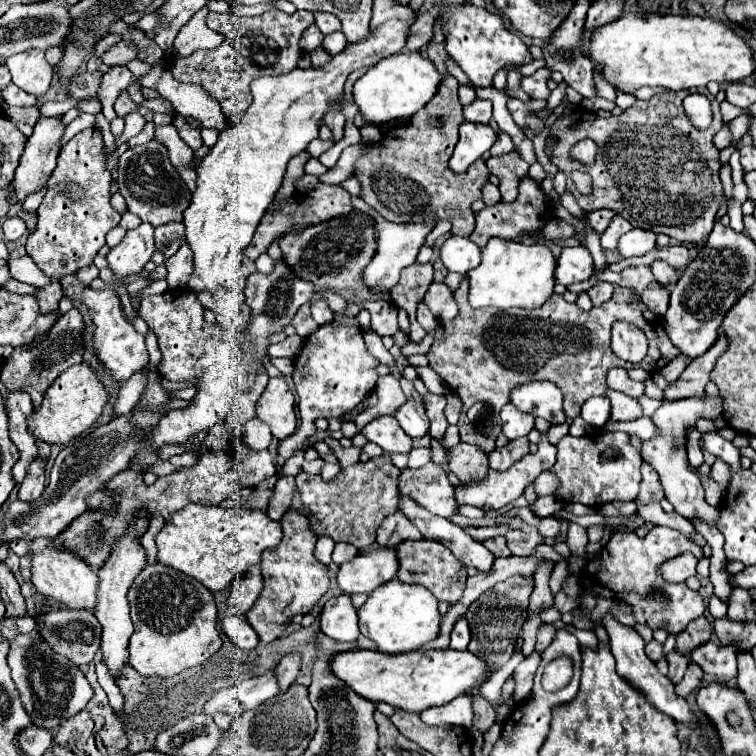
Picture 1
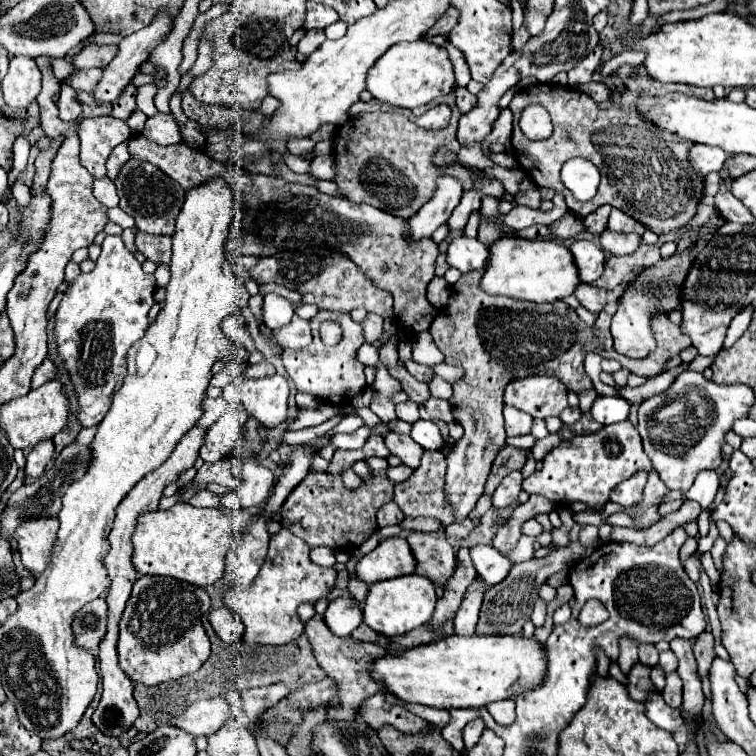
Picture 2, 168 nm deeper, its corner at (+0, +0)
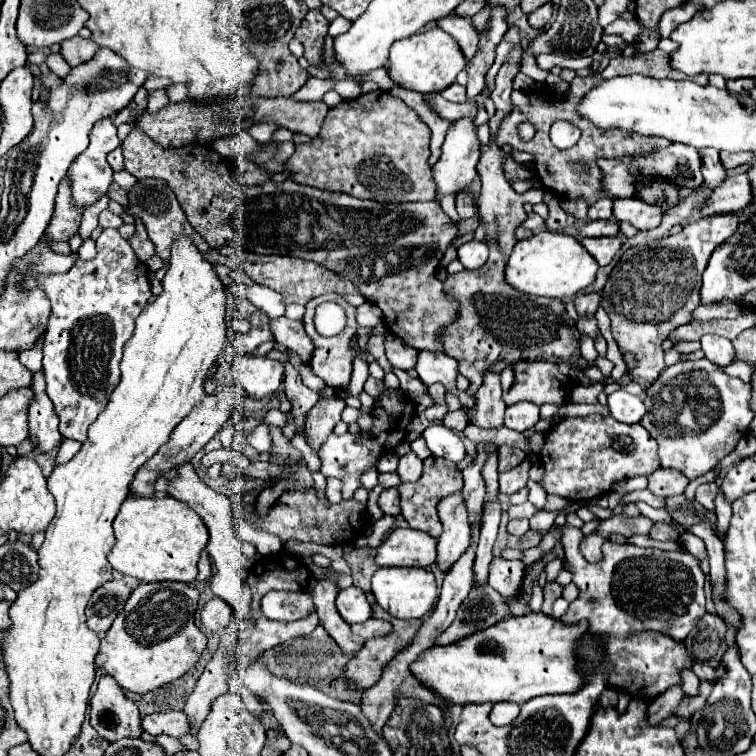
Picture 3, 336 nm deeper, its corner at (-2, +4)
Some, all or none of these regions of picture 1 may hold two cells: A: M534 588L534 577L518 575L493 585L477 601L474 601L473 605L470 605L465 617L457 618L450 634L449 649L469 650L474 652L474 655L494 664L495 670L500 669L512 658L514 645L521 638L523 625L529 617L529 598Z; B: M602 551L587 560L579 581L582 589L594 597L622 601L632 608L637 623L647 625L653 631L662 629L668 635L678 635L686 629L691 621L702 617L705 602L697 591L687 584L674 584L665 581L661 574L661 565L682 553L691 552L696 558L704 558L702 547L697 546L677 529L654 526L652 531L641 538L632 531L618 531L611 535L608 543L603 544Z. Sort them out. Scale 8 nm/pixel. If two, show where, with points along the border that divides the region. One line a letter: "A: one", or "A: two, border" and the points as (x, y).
A: two, border (465, 617), (470, 630), (470, 640), (466, 647), (467, 649)
B: one

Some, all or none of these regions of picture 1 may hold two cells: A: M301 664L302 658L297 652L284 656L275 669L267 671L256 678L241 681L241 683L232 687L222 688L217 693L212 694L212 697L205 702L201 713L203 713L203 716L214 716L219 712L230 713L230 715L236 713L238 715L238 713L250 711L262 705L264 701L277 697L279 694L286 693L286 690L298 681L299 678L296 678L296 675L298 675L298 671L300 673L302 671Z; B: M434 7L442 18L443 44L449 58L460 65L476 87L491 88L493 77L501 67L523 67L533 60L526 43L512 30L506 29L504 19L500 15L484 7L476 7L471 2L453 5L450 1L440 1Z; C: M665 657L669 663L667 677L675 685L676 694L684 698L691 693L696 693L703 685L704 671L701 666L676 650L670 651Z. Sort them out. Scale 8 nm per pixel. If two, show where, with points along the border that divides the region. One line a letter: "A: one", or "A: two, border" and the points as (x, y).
A: two, border (274, 669), (274, 680), (277, 683), (279, 693)
B: one
C: two, border (689, 659), (685, 672), (676, 685)

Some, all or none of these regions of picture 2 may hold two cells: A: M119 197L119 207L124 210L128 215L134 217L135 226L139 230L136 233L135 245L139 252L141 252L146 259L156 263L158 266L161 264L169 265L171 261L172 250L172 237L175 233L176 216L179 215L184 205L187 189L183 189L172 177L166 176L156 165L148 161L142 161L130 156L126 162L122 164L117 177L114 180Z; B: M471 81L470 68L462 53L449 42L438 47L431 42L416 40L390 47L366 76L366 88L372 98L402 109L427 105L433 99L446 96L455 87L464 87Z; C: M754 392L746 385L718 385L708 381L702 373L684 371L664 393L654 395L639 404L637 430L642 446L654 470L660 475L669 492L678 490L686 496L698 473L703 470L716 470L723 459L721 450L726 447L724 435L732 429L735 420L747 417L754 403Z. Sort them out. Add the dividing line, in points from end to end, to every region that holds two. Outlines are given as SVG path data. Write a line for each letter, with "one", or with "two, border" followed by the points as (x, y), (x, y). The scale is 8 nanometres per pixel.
A: two, border (139, 231), (155, 234), (170, 236)
B: two, border (445, 47), (452, 65), (454, 84), (456, 86)
C: one

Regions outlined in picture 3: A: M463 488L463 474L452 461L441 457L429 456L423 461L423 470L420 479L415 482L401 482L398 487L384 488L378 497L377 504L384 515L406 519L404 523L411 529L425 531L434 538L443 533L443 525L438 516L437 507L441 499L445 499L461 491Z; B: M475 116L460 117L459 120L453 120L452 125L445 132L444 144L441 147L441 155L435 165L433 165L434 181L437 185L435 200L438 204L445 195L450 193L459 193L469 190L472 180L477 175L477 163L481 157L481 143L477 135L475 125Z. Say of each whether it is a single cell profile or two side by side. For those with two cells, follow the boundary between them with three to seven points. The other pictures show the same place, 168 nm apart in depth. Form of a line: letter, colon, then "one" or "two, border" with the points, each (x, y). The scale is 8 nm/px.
A: two, border (397, 487), (399, 503), (400, 518)
B: one

